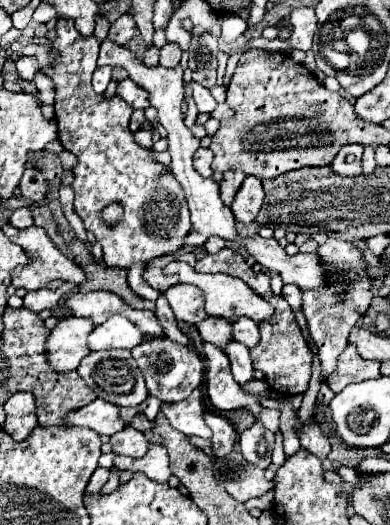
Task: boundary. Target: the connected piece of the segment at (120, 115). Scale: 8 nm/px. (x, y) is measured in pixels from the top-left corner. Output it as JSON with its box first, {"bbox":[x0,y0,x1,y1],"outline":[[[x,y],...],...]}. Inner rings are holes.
{"bbox":[21,18,191,302],"outline":[[[63,18],[57,20],[55,40],[45,46],[27,44],[21,54],[37,56],[41,72],[55,82],[55,120],[59,126],[59,140],[65,150],[79,158],[79,164],[73,168],[75,180],[71,184],[75,190],[75,212],[101,244],[105,264],[127,268],[131,290],[139,298],[155,302],[161,292],[151,288],[141,278],[141,272],[153,258],[177,252],[191,230],[189,208],[181,186],[169,170],[151,158],[149,150],[135,144],[133,132],[129,130],[133,108],[121,98],[107,102],[101,94],[93,92],[91,74],[97,68],[95,62],[99,56],[99,42],[95,36],[79,36],[73,20]],[[51,48],[59,50],[59,58],[53,66],[47,66],[47,52]],[[111,202],[121,202],[125,208],[123,220],[113,228],[99,220],[99,212]]]}

